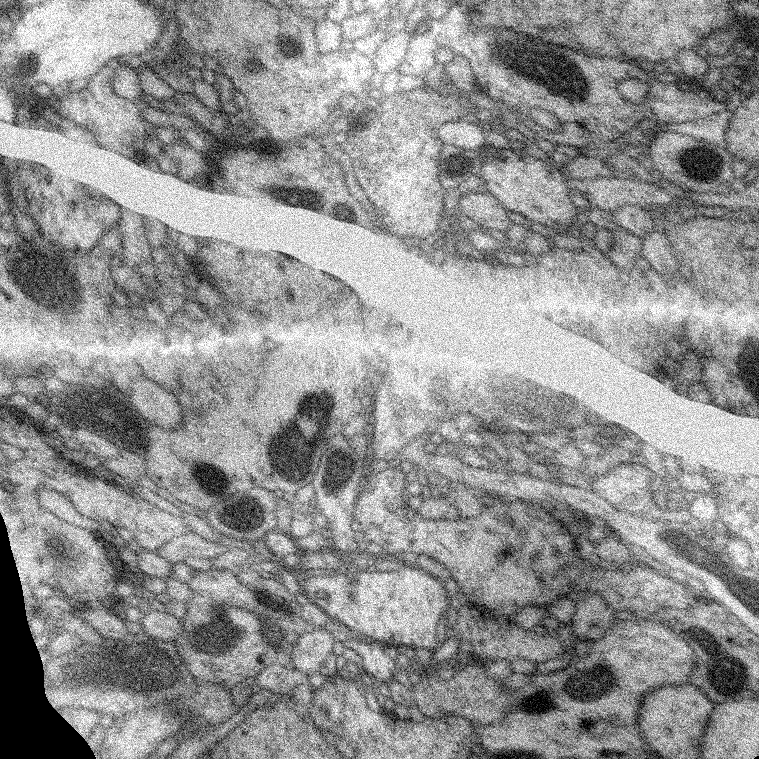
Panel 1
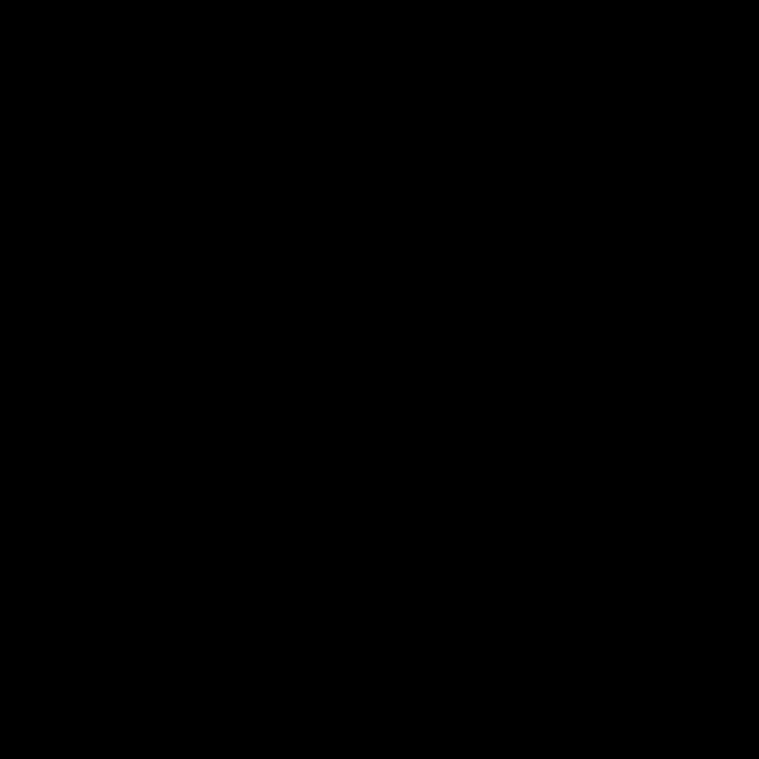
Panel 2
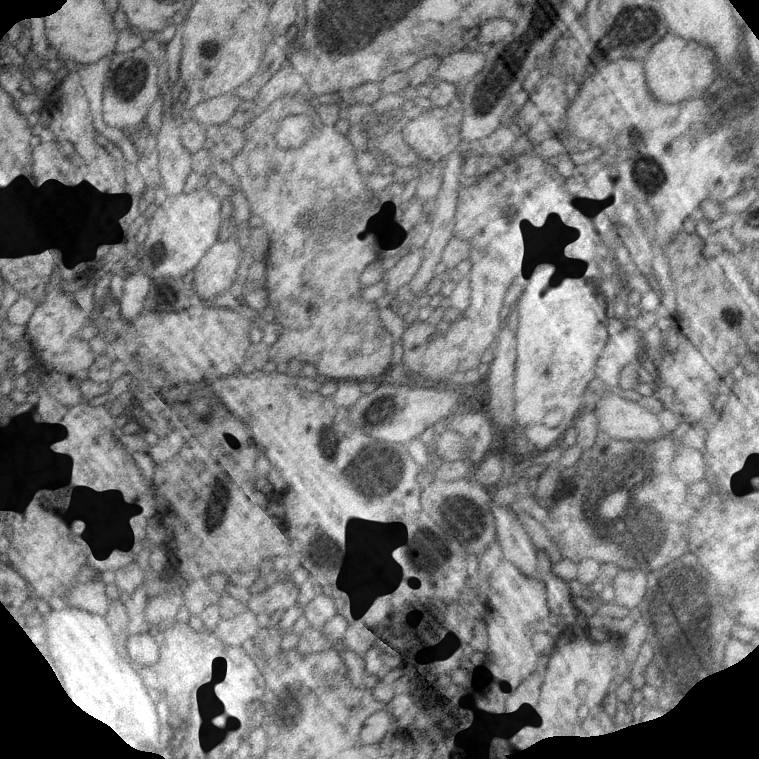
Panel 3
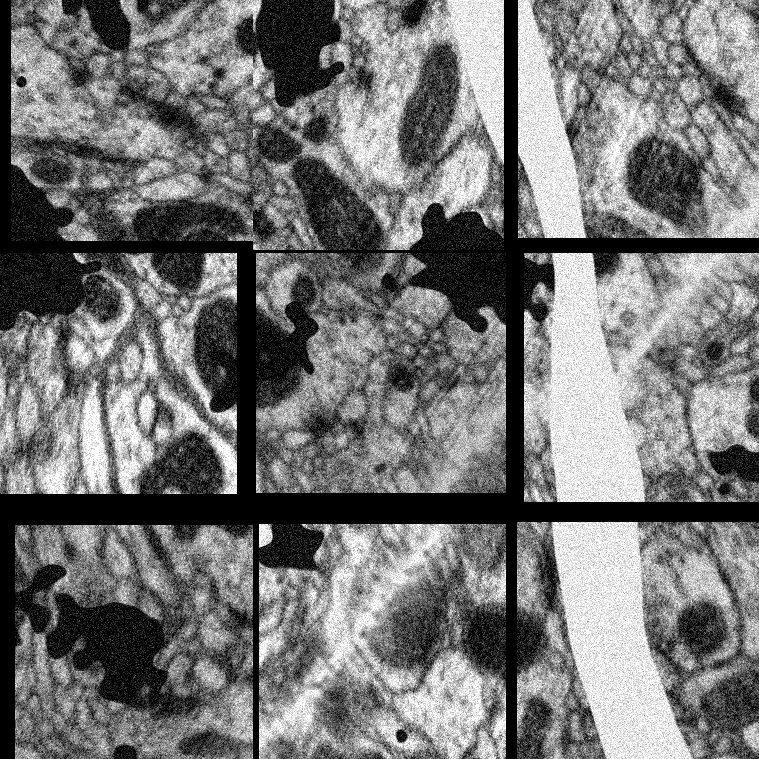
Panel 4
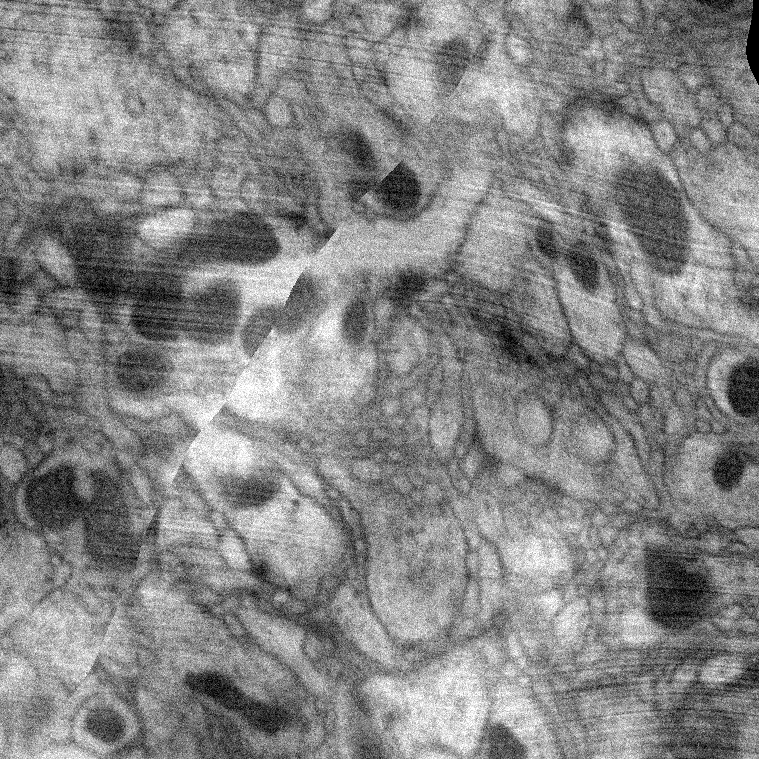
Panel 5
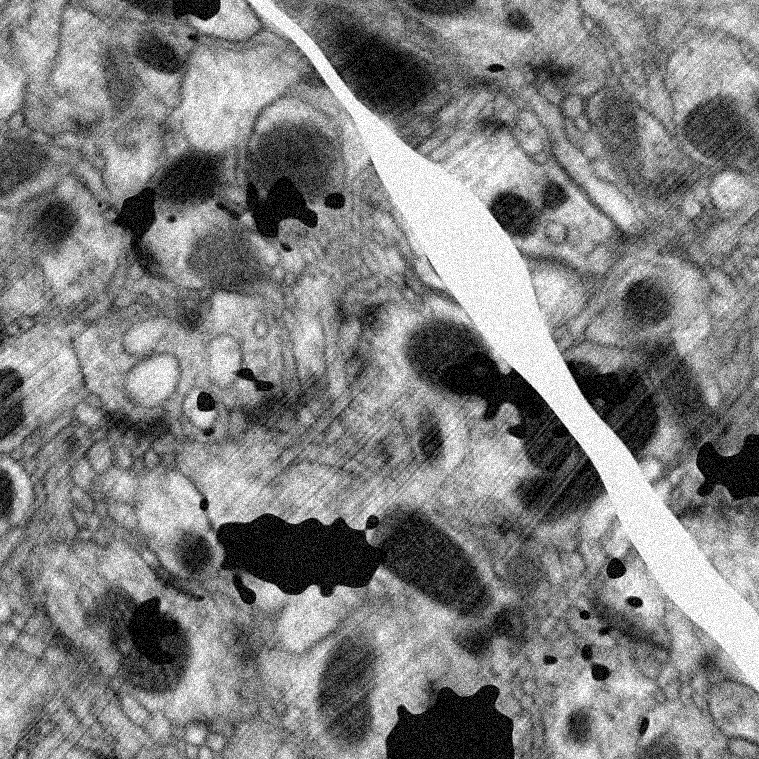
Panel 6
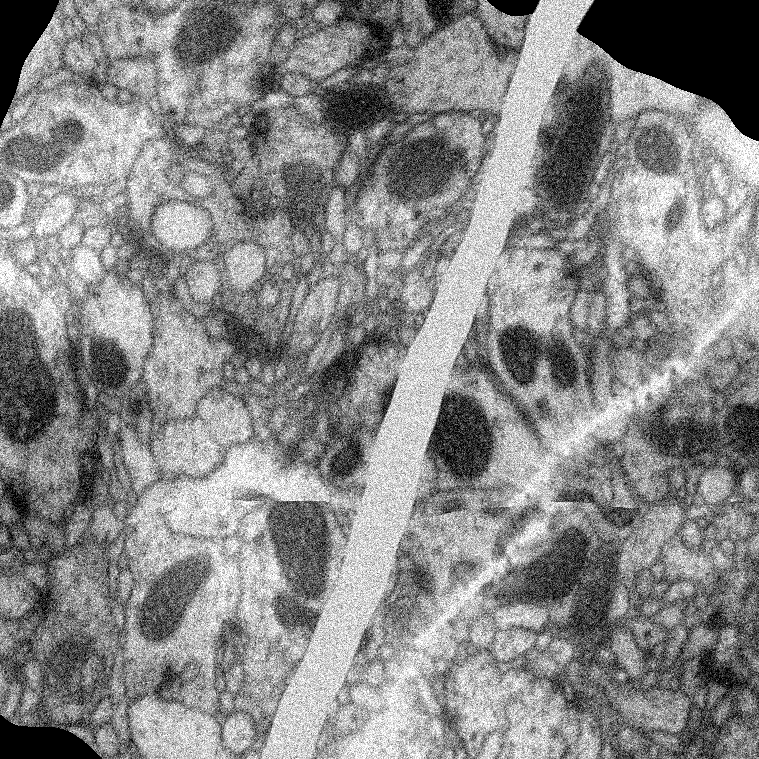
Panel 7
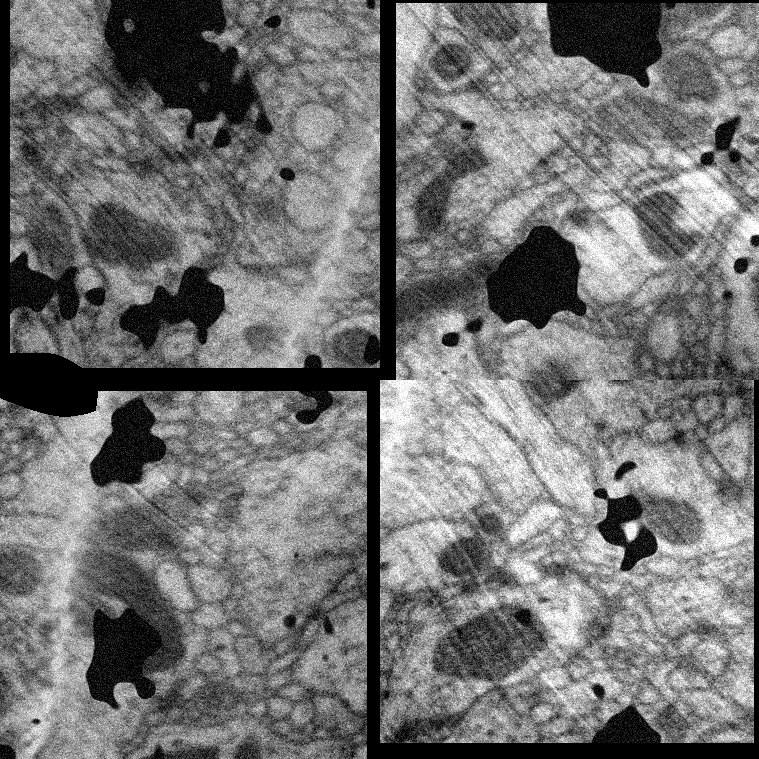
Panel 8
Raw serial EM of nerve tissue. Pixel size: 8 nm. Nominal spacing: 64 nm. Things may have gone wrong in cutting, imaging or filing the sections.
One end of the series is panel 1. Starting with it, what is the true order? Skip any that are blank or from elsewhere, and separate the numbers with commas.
1, 3, 5, 8, 7, 6, 4

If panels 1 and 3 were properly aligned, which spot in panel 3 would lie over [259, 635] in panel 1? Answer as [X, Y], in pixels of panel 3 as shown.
[627, 484]

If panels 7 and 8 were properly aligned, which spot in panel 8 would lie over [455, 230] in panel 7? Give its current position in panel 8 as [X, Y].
[592, 307]

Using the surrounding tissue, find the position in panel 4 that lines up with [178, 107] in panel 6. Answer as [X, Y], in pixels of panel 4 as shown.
[483, 724]

